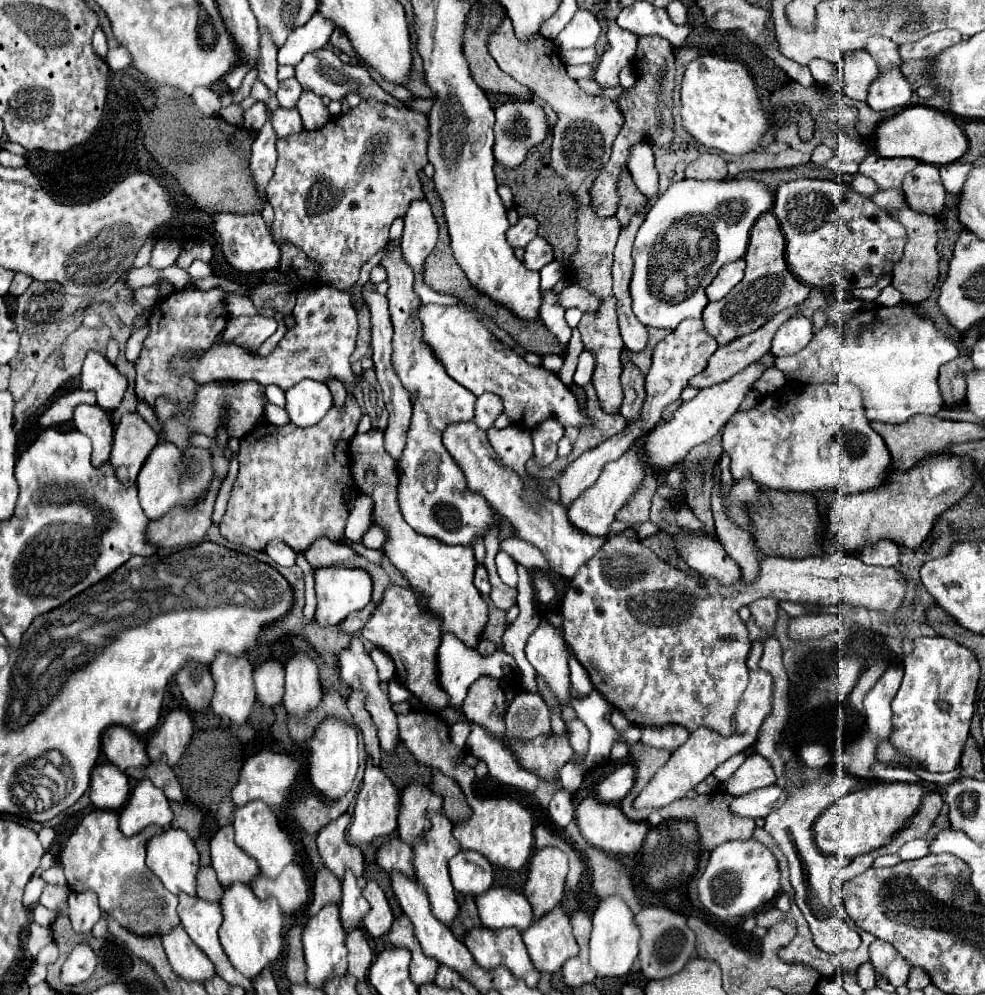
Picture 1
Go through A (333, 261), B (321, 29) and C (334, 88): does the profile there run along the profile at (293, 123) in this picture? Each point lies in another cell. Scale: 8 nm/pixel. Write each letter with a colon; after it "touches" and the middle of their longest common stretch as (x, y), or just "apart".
A: touches (290, 134)
B: apart
C: apart

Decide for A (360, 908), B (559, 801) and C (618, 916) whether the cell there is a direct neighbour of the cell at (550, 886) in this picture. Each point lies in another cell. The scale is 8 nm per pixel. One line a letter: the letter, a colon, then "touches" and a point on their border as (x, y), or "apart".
A: apart
B: apart
C: apart

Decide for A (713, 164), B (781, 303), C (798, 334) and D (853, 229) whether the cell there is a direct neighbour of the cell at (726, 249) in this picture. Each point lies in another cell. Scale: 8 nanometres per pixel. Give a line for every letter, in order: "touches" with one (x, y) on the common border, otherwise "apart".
A: touches (706, 179)
B: touches (751, 229)
C: apart
D: touches (773, 200)

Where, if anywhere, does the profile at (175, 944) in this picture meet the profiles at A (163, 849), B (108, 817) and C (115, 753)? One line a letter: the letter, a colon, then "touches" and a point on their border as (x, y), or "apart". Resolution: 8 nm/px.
A: apart
B: touches (170, 927)
C: apart

